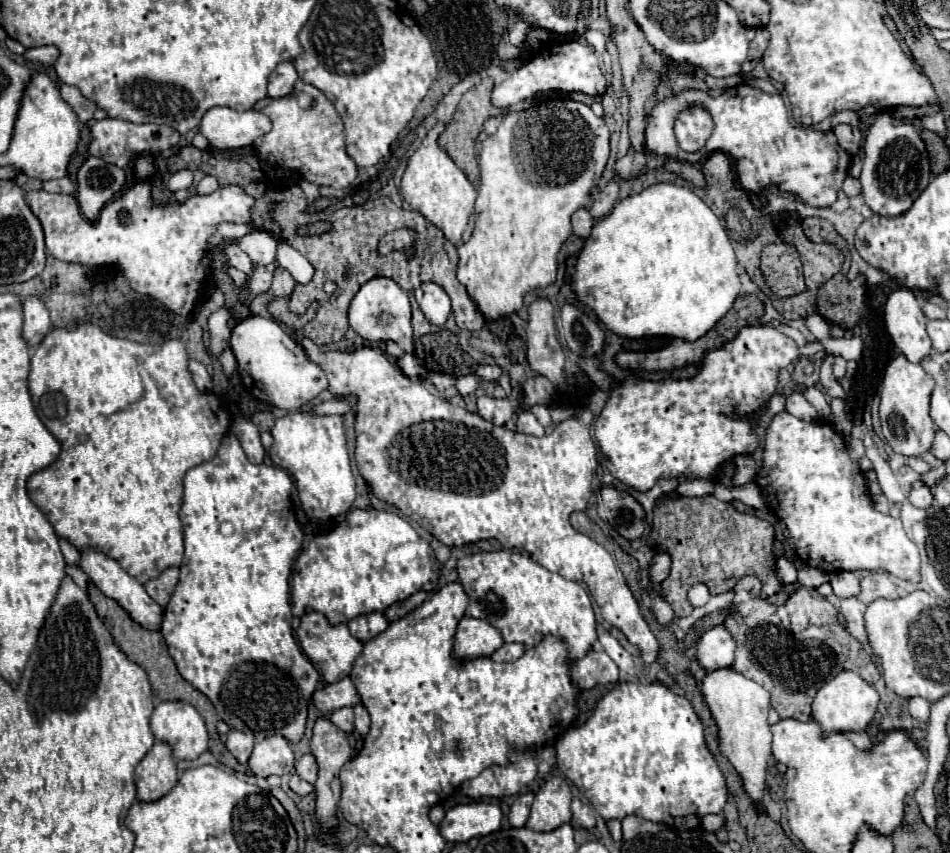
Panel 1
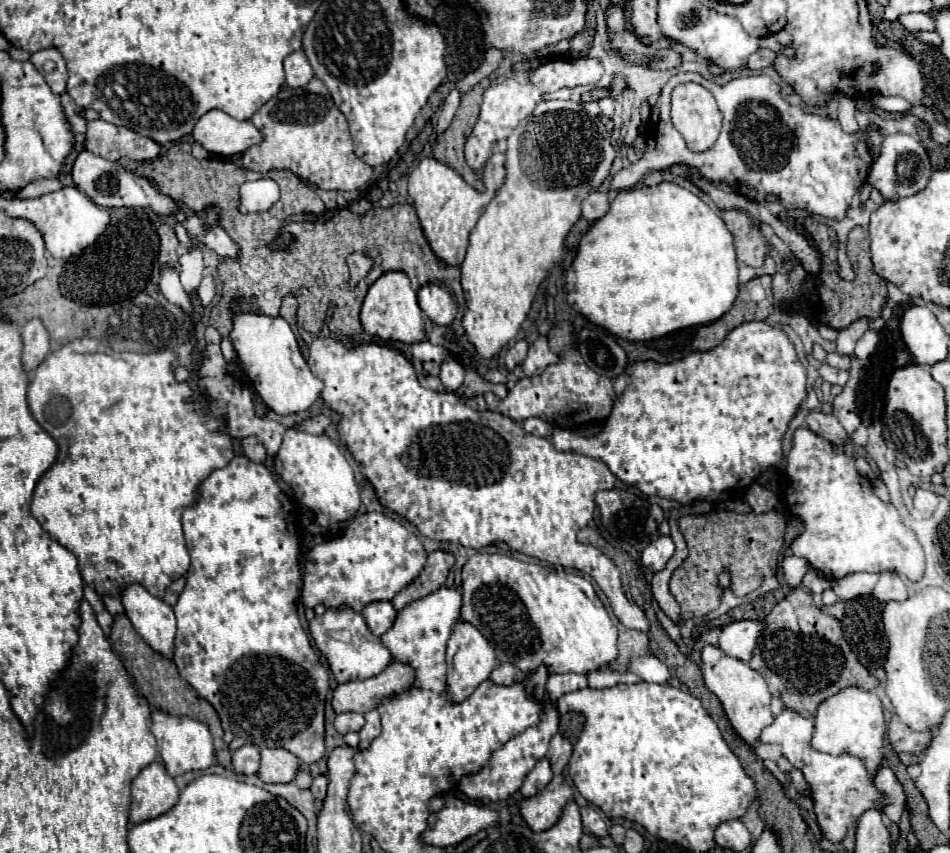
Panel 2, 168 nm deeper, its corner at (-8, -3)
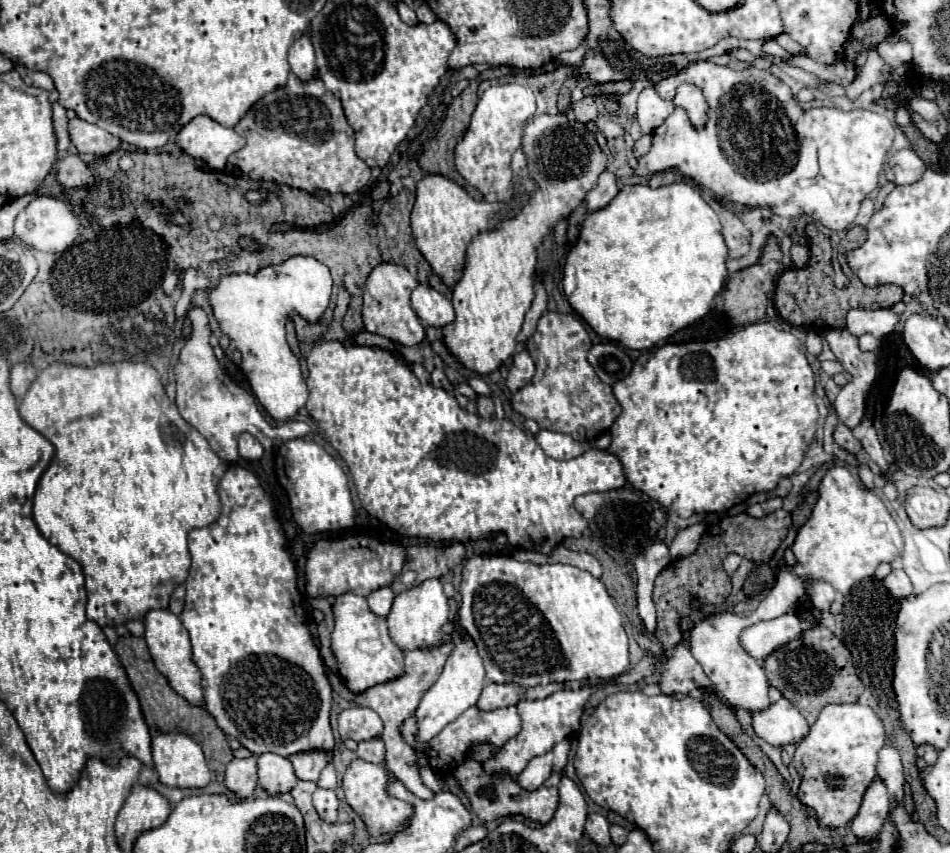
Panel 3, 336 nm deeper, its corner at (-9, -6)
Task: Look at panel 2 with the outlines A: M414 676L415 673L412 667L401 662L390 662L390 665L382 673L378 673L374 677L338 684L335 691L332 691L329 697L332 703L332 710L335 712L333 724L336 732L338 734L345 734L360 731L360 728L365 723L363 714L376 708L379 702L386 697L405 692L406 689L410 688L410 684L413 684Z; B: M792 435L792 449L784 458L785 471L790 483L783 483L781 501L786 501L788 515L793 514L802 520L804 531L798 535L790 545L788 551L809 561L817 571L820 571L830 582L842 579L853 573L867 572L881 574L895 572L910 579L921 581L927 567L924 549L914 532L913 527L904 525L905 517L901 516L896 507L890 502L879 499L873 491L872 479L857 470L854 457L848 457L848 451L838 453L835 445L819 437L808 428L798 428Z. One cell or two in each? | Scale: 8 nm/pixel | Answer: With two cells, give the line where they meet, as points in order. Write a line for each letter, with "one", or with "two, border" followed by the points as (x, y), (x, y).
A: two, border (335, 714), (347, 711), (362, 714)
B: one

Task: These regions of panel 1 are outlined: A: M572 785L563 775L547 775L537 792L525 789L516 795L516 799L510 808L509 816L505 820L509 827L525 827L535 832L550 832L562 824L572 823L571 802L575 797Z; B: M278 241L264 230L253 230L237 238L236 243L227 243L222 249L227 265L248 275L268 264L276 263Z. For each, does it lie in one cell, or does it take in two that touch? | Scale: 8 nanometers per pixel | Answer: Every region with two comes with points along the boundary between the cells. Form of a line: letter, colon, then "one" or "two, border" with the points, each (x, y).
A: two, border (535, 792), (529, 814), (525, 819), (525, 826)
B: two, border (234, 243), (247, 255), (253, 270)

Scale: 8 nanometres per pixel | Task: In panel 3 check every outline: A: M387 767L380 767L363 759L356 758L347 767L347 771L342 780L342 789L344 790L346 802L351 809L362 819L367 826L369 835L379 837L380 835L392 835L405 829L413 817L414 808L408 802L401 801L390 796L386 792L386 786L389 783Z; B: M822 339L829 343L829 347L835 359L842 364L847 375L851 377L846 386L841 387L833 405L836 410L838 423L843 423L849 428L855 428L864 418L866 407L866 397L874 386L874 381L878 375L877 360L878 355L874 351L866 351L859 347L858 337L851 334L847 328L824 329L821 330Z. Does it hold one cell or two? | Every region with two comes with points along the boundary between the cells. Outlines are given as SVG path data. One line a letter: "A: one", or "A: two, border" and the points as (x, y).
A: one
B: one

